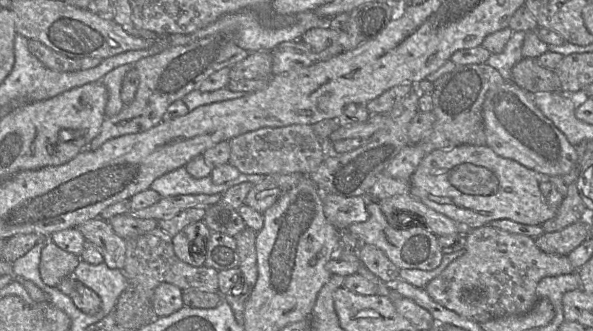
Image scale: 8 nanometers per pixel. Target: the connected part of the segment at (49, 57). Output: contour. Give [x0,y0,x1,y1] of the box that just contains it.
[28,39,103,72]

